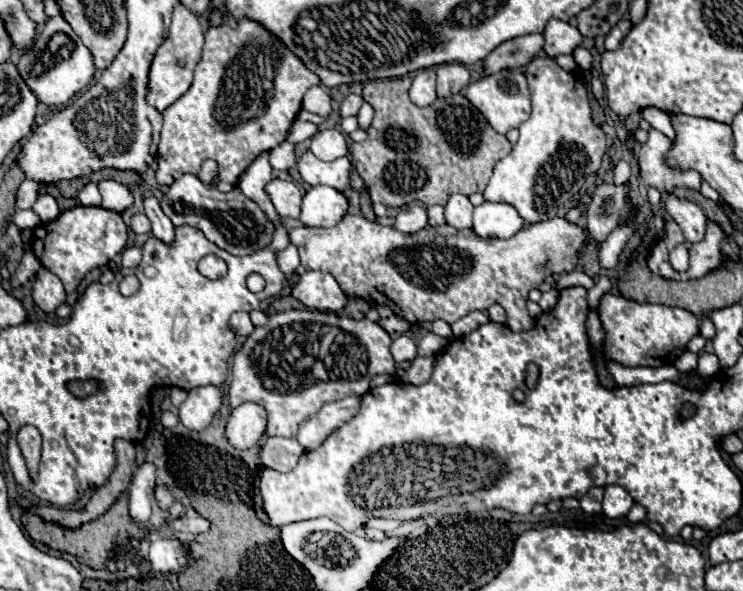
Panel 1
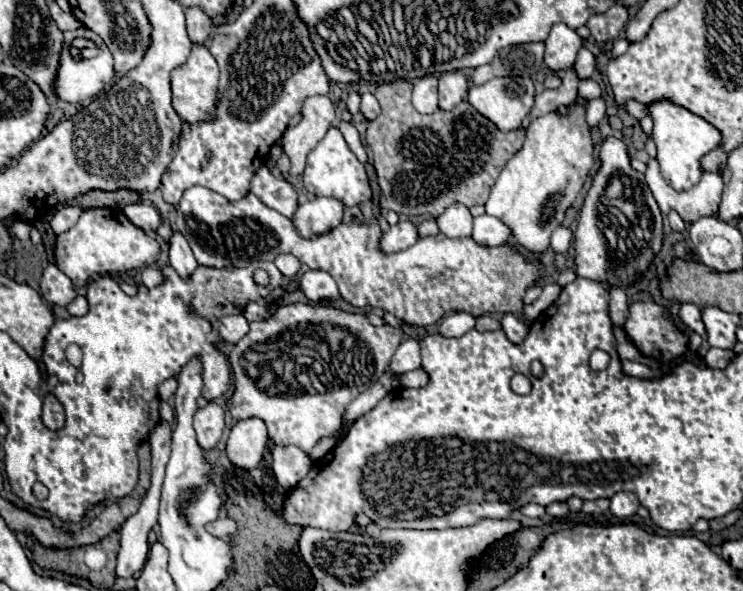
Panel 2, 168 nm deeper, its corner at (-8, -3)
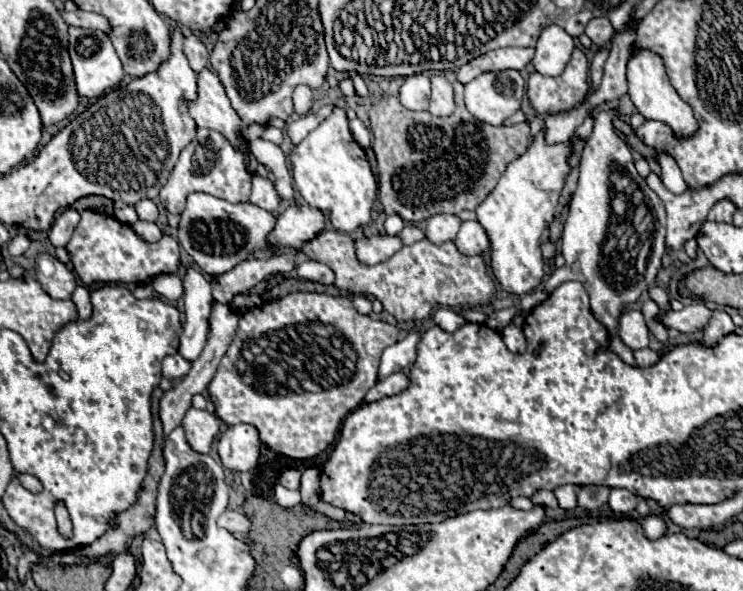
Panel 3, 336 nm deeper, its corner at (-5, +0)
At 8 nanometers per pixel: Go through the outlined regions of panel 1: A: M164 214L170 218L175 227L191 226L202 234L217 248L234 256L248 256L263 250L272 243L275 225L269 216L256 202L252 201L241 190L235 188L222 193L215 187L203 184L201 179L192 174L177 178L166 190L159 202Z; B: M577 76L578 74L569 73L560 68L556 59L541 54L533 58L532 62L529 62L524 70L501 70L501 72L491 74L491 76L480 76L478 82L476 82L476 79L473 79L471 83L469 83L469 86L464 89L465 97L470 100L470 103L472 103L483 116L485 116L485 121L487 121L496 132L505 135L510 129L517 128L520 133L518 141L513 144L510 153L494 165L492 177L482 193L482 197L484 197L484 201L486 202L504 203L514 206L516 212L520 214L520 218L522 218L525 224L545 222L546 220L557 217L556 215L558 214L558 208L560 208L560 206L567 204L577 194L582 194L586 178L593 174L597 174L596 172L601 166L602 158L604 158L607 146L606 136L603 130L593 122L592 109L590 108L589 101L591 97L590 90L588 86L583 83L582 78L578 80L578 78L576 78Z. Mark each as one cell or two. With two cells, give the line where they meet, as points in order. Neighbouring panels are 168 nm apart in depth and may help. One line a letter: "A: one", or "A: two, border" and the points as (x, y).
A: one
B: two, border (524, 70), (530, 94), (530, 113), (518, 128)

